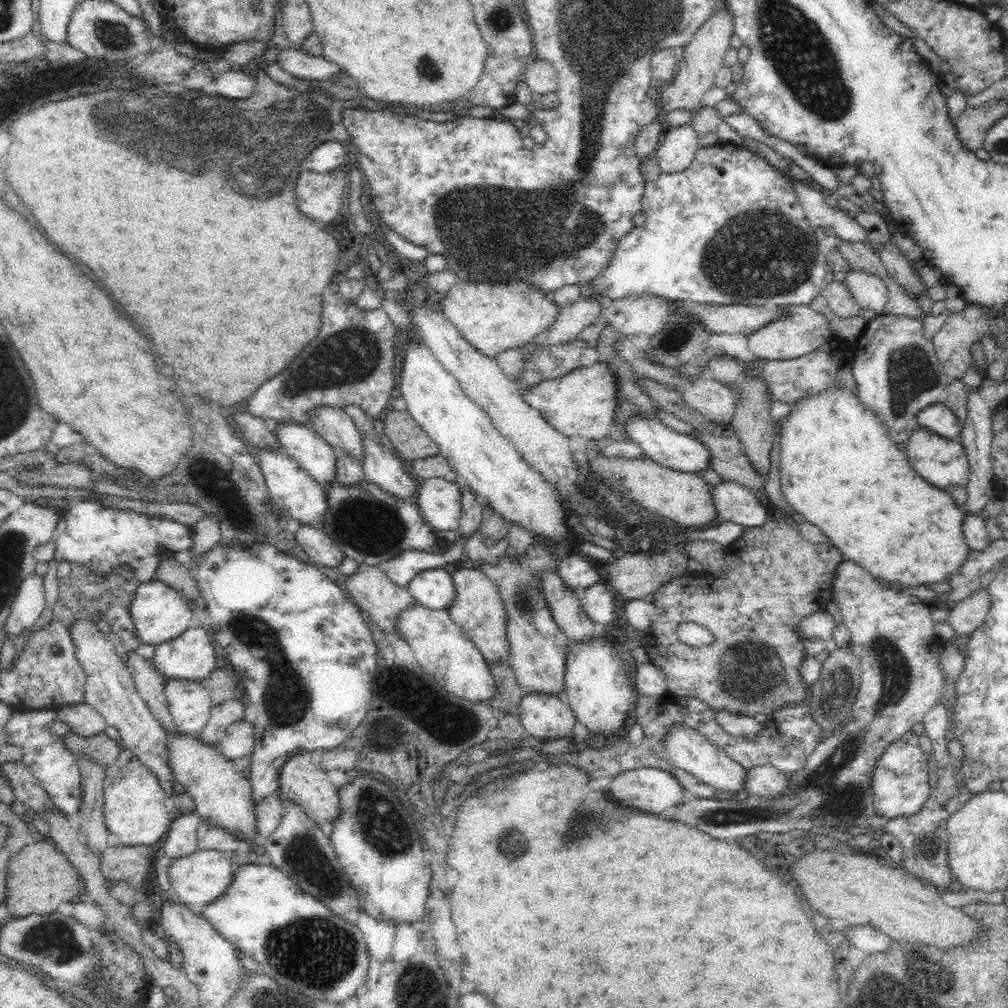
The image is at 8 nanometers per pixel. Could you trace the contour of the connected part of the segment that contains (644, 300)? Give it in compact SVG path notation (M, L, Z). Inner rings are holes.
M650 295L616 299L602 309L606 325L614 327L628 339L642 334L651 339L662 330L671 313L671 302Z

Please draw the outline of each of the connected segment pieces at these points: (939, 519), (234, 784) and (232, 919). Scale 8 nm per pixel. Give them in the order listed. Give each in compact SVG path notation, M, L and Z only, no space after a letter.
M837 382L831 384L826 390L818 392L818 395L805 397L800 401L793 402L791 410L786 418L781 419L778 424L777 432L780 436L778 443L780 444L780 473L781 473L781 489L786 497L788 504L798 513L802 514L809 523L815 524L828 539L832 541L832 545L837 547L843 555L844 559L852 560L868 570L872 576L878 576L882 580L894 582L896 588L903 586L922 586L922 584L932 584L932 582L942 582L956 570L966 560L970 549L966 545L962 529L962 520L964 520L964 510L960 510L958 505L954 503L952 495L948 491L936 488L930 485L926 480L922 479L908 463L907 456L903 447L894 443L888 431L872 415L858 400L857 396L844 385Z
M170 732L167 734L168 737L168 765L170 765L170 769L172 769L172 779L174 782L178 784L182 784L184 787L184 792L188 793L195 804L195 813L201 818L201 820L207 820L220 828L225 828L231 834L234 834L239 840L248 840L248 842L252 842L254 838L259 841L258 836L256 836L256 815L255 815L255 804L254 799L252 799L252 789L250 788L250 781L248 779L247 773L240 773L234 769L232 765L232 761L228 760L218 749L216 746L211 746L201 742L196 735L190 734L182 734L181 732Z
M270 863L238 866L233 870L233 880L224 894L204 907L200 916L238 952L254 959L263 972L278 984L303 992L310 998L326 999L329 1004L346 1001L366 981L369 956L358 925L349 924L329 912L320 900L303 892L284 872Z

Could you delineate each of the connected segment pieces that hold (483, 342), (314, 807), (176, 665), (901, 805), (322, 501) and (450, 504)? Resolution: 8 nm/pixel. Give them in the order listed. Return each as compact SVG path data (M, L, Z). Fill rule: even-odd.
M505 280L499 283L457 281L452 288L439 297L442 304L440 311L458 330L459 333L480 354L497 358L501 352L516 347L524 347L539 334L554 324L559 308L540 289L534 289L532 285L524 281Z
M302 752L290 756L290 758L282 764L282 768L280 768L280 772L278 772L278 783L280 783L280 786L277 794L281 801L290 801L290 803L300 806L314 823L332 823L338 818L338 789L336 789L337 787L328 779L325 772L326 769L314 767L310 758L310 752Z
M194 623L184 630L180 636L155 645L155 653L151 659L152 667L166 680L183 679L200 682L214 670L214 662L219 655L213 649L213 642L214 637L211 631L207 631Z
M911 730L902 738L893 742L879 758L872 777L874 806L877 816L893 819L899 816L915 815L929 799L931 791L929 780L929 766L931 756L924 753L918 742L918 735Z
M272 448L252 450L255 461L266 481L268 494L274 504L282 510L285 517L294 519L301 524L310 524L322 527L322 516L326 512L326 493L317 480L312 479L300 465L294 461L284 450Z
M433 477L419 480L418 485L413 501L433 531L438 534L457 531L462 498L458 481L453 483Z

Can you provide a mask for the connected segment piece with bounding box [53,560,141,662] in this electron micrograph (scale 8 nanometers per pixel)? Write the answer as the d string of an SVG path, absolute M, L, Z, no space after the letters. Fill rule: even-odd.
M62 560L57 564L57 578L59 597L53 609L53 618L63 622L67 627L76 618L95 622L104 636L114 645L116 654L126 662L126 652L136 650L141 643L130 617L131 600L134 600L134 592L139 584L133 568L118 566L109 574L100 575L93 572L89 566Z

